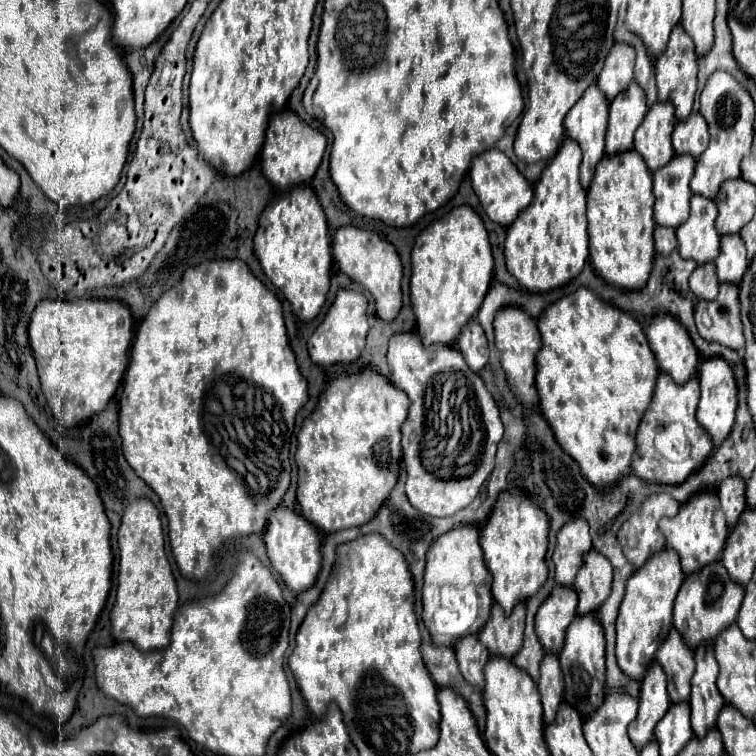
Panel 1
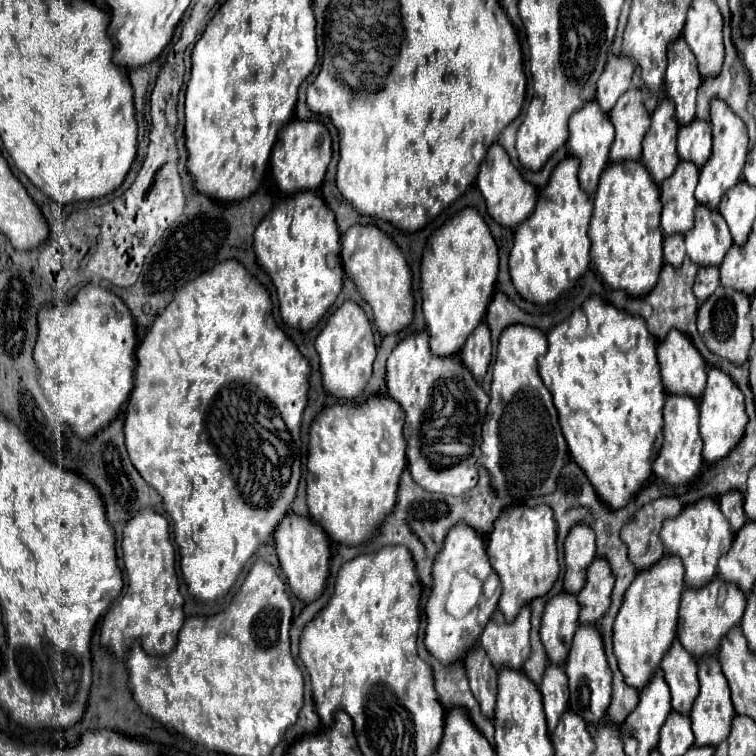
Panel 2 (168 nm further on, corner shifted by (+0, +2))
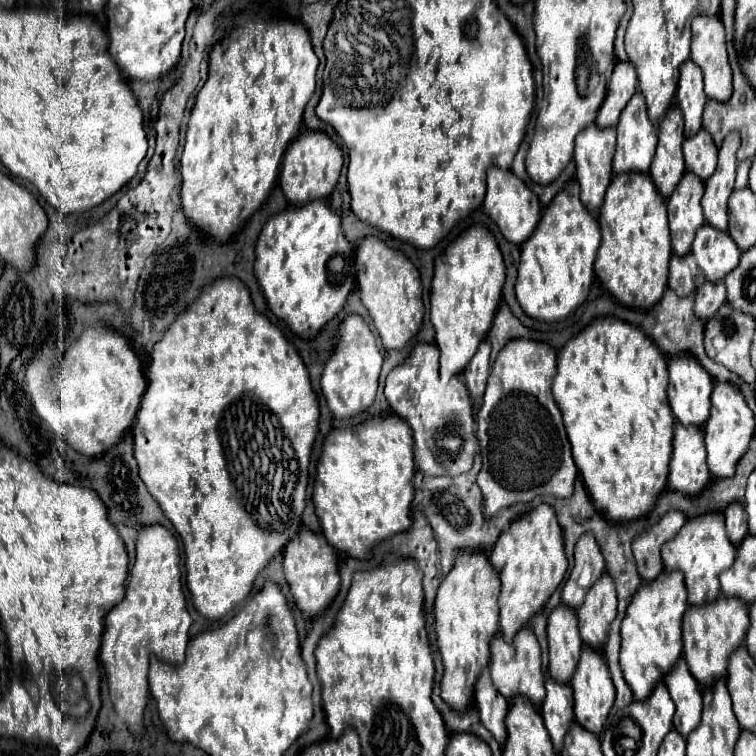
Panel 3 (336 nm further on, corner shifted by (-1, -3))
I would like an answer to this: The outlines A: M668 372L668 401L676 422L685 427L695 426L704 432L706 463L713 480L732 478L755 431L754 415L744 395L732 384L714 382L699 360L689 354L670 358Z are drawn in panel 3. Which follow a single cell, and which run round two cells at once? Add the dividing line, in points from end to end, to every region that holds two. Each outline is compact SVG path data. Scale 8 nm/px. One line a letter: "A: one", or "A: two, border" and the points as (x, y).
A: two, border (714, 382), (710, 396), (710, 413), (702, 426), (702, 430)

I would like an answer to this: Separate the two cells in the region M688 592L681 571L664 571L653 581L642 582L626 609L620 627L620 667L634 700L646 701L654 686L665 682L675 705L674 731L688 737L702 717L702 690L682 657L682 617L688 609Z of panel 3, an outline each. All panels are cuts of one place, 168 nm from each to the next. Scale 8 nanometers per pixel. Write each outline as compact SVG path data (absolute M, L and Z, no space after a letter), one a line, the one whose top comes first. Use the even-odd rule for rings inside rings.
M664 571L653 581L642 582L638 591L626 609L625 618L620 627L620 667L625 681L631 689L634 700L646 701L653 693L654 686L664 682L670 670L682 656L682 617L688 609L688 592L681 571Z
M682 656L674 665L673 670L665 676L664 682L675 705L674 731L686 738L701 722L702 690L697 681L694 681Z

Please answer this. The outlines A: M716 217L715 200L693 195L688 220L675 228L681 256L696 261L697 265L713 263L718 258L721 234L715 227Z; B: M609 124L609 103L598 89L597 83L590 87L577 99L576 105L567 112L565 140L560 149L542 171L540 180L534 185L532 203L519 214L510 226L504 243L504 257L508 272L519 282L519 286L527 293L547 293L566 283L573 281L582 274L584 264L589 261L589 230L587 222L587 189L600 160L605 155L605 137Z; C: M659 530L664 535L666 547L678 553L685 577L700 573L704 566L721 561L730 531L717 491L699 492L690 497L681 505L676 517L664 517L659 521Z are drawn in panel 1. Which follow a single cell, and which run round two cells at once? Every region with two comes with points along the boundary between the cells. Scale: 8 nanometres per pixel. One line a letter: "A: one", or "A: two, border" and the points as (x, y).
A: one
B: two, border (565, 137), (570, 137), (581, 152), (582, 157), (578, 178), (579, 182), (586, 189)
C: one

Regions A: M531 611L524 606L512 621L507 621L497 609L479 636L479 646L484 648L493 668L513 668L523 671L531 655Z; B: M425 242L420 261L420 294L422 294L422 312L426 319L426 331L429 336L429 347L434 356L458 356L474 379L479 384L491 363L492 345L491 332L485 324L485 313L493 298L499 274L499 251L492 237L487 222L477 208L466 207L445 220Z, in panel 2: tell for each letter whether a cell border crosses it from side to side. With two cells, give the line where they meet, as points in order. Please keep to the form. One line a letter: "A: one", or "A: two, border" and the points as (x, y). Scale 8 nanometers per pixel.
A: one
B: two, border (483, 319), (467, 336), (458, 355)

